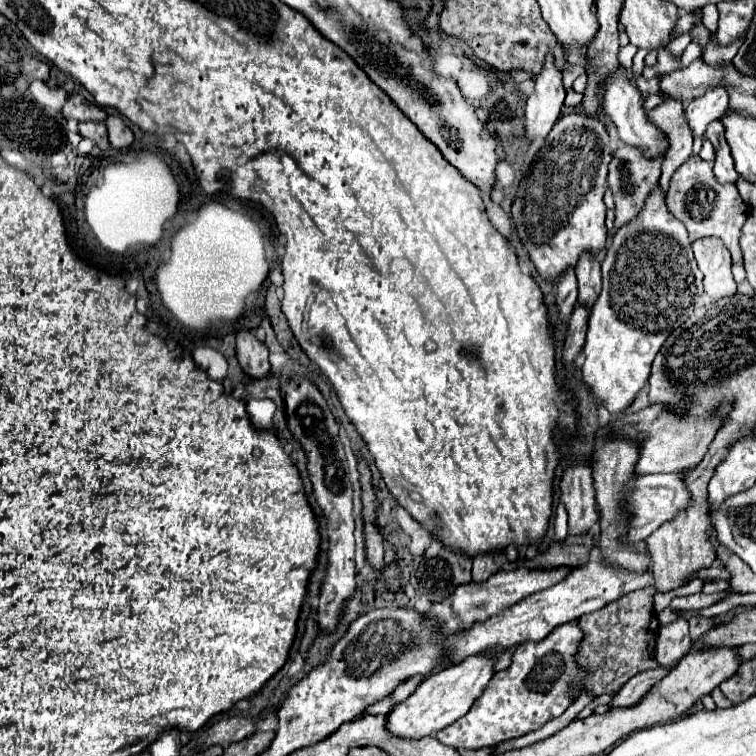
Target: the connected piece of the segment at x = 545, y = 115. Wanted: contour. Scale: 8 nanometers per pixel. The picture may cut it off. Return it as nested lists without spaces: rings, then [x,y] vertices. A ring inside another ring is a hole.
[[[546,55],[542,71],[536,75],[534,83],[536,89],[526,101],[526,137],[532,141],[550,133],[566,97],[562,69],[558,69],[552,55]]]

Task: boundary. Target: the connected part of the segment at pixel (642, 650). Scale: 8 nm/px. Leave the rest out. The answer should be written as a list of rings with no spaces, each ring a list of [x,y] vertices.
[[[654,587],[632,591],[622,599],[616,599],[606,607],[578,619],[584,639],[578,645],[576,663],[588,671],[582,679],[580,693],[590,693],[594,697],[602,693],[612,695],[634,675],[658,667],[654,659],[654,643],[658,633],[658,617],[652,601],[654,593]]]

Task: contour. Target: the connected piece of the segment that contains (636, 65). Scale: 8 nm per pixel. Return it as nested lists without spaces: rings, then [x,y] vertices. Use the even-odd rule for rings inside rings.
[[[638,49],[636,55],[633,59],[633,66],[632,66],[632,74],[633,80],[636,80],[641,74],[645,67],[645,57],[648,54],[646,49]]]

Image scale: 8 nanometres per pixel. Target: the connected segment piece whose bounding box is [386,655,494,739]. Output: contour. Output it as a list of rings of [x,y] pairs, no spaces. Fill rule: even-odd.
[[[478,655],[426,677],[408,699],[398,703],[386,715],[388,733],[402,739],[422,739],[452,725],[456,719],[466,715],[472,703],[482,695],[484,687],[488,685],[488,679],[494,675],[492,667],[494,667],[494,657]]]

